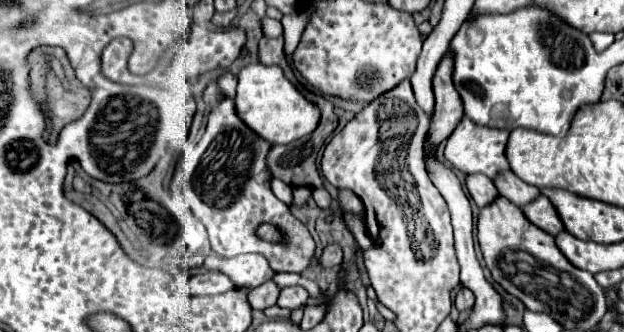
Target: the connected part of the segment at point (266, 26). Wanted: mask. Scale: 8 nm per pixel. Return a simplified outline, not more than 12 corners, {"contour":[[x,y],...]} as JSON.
{"contour":[[263,17],[263,33],[267,37],[281,37],[283,25],[271,17]]}

